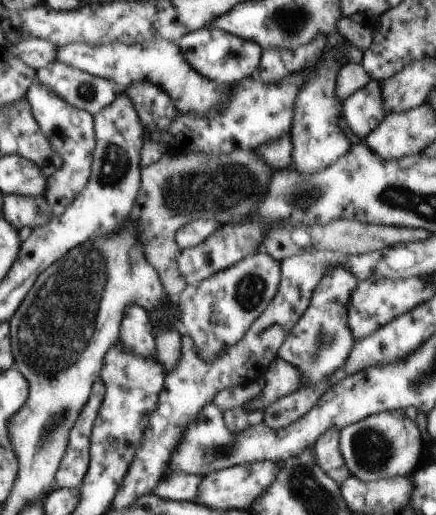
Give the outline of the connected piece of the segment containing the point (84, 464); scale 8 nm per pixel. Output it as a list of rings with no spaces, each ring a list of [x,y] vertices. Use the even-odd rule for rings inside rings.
[[[102,378],[96,380],[85,408],[73,427],[68,452],[60,464],[56,479],[61,489],[81,487],[88,475],[91,460],[92,430],[105,398],[106,384]]]

